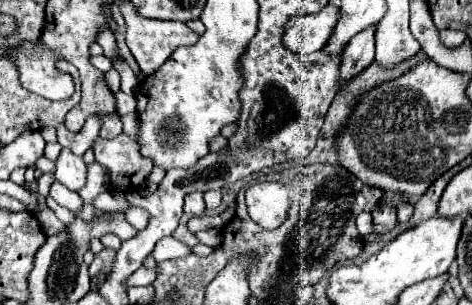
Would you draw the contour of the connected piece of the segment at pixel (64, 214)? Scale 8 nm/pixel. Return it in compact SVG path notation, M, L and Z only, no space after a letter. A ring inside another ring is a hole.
M50 195L46 198L46 204L55 213L56 217L64 224L68 225L75 219L73 212L57 204Z

